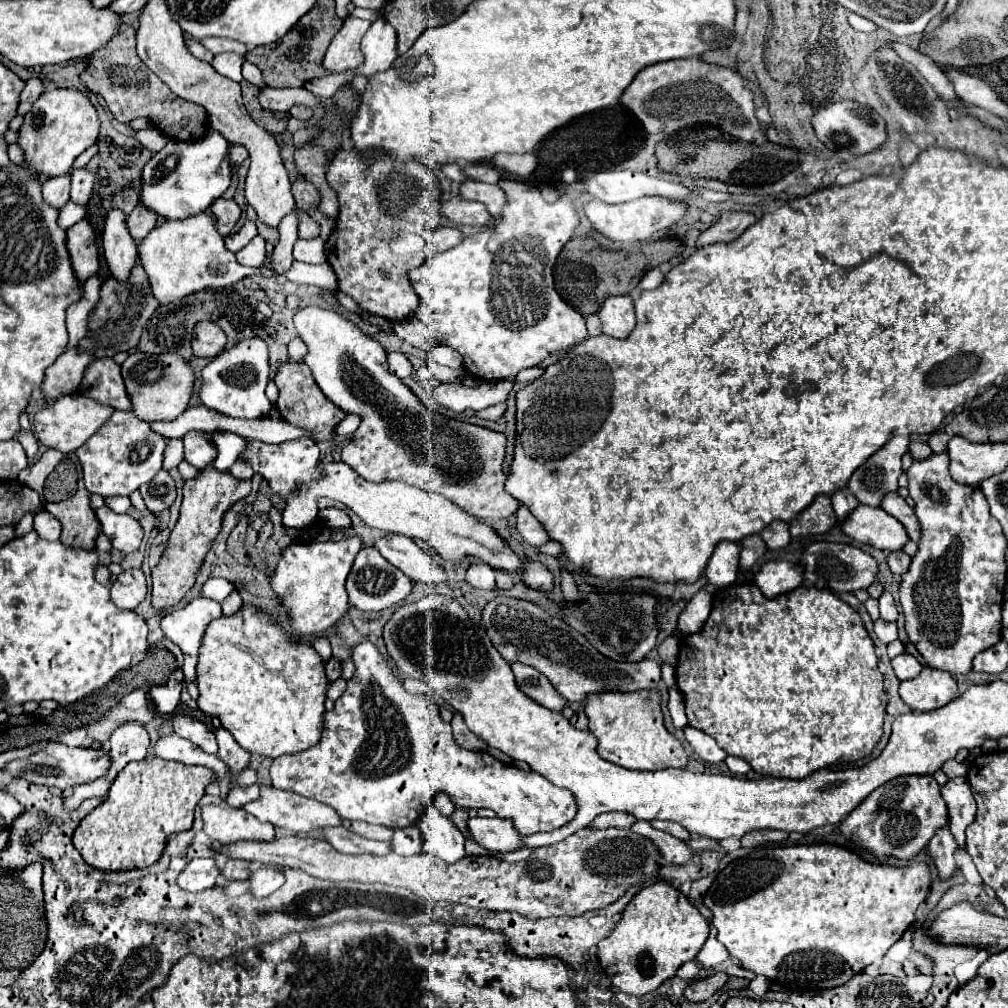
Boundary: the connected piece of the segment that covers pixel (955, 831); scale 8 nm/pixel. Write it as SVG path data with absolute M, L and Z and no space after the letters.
M966 777L948 779L948 783L942 787L942 797L948 805L950 813L950 833L954 835L954 841L958 843L958 849L964 849L964 831L976 817L976 803L970 791L970 783Z

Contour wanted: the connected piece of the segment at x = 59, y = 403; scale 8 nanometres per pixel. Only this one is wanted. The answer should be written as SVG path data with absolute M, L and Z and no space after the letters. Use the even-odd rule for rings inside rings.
M72 393L72 395L64 395L60 399L56 399L52 405L38 411L34 415L34 431L36 431L40 445L50 447L50 449L58 449L62 453L72 453L80 445L84 445L88 441L88 437L92 435L92 431L96 431L112 413L114 413L112 407L102 405L102 403L94 403L92 399L88 399L84 395Z

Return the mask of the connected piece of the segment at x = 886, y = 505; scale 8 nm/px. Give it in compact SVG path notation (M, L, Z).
M888 493L886 497L884 497L884 501L882 501L882 505L880 505L886 513L890 513L890 515L894 515L904 527L906 527L906 531L908 531L908 535L910 535L910 539L912 541L920 541L920 521L916 519L916 513L914 513L914 509L898 495L898 493Z

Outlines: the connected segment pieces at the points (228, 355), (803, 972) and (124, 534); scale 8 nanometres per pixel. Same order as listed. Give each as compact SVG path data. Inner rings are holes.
M262 339L240 341L232 349L222 351L202 369L200 379L202 387L198 391L198 397L204 407L240 419L262 419L270 415L272 403L264 395L266 383L270 381L268 345Z
M818 843L818 845L780 845L780 847L760 847L760 849L754 849L746 857L728 863L716 875L714 883L710 885L710 889L708 889L706 897L704 897L704 905L712 911L712 925L718 931L716 939L728 949L730 957L738 959L738 963L744 969L760 973L760 975L768 977L772 983L776 983L776 985L780 985L784 989L792 989L792 991L818 991L818 989L838 987L838 985L846 983L850 977L854 977L856 973L860 973L866 965L882 959L886 955L886 951L898 939L902 939L902 935L908 931L918 905L928 895L928 889L930 889L930 871L928 871L928 865L924 865L924 863L910 865L910 867L872 865L872 863L860 859L850 849L844 849L844 847L838 847L838 845L826 845L826 843Z
M108 507L96 509L102 533L110 539L112 547L122 553L134 553L142 541L142 527L128 513L114 513Z

